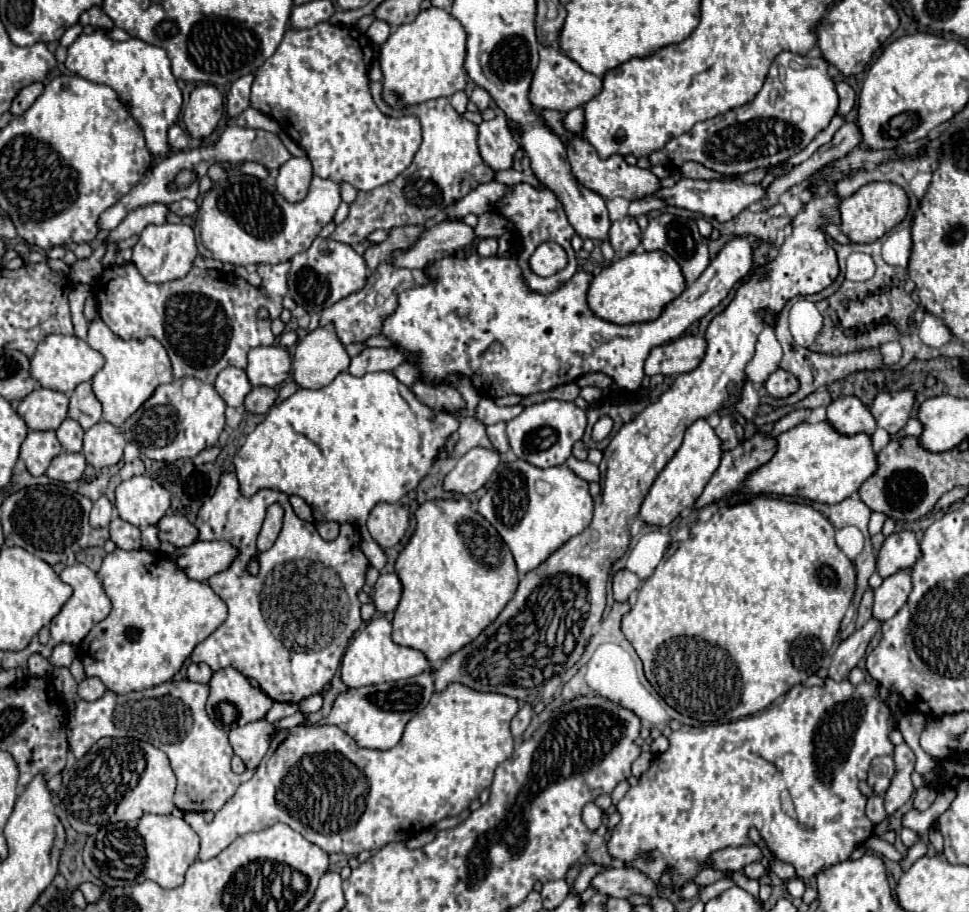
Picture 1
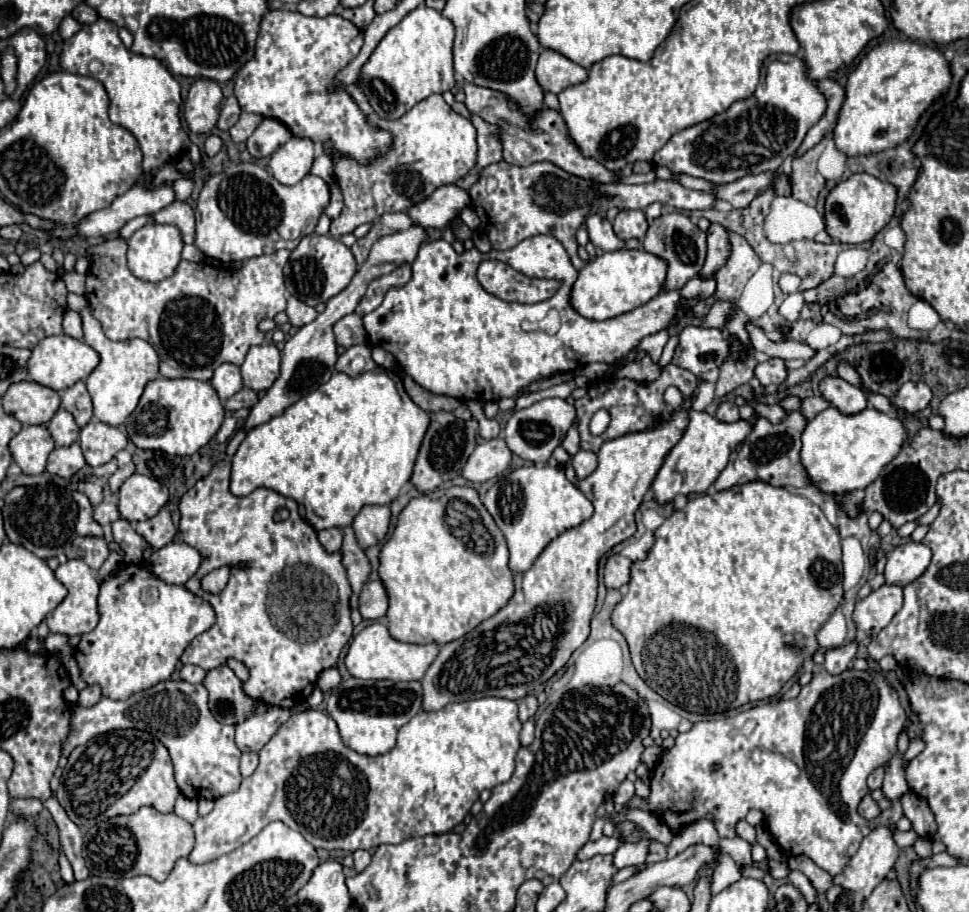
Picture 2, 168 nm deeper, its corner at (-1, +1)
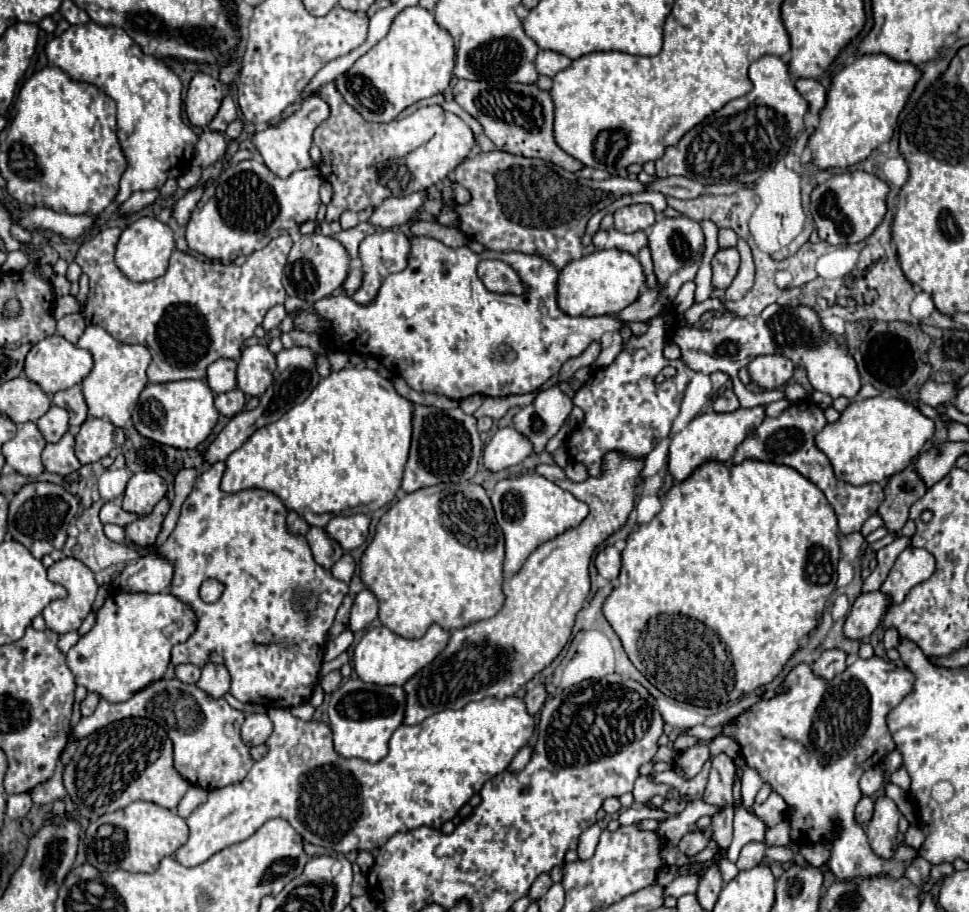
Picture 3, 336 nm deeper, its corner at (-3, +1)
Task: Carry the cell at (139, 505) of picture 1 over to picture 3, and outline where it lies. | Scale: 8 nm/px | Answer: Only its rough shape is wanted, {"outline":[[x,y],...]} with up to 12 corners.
{"outline":[[134,474],[126,486],[122,508],[148,516],[166,496],[158,474]]}

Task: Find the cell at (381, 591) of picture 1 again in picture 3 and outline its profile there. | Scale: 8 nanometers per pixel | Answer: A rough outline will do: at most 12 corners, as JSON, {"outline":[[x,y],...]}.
{"outline":[[366,588],[350,608],[348,630],[360,632],[378,616],[376,596]]}

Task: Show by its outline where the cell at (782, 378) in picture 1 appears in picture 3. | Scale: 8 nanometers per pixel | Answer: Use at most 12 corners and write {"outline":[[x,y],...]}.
{"outline":[[778,354],[758,356],[748,374],[774,390],[792,378],[794,364]]}

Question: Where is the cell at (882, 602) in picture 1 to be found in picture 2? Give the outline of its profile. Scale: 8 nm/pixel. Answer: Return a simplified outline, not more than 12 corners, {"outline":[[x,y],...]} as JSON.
{"outline":[[884,584],[858,600],[858,630],[876,636],[902,608],[898,584]]}

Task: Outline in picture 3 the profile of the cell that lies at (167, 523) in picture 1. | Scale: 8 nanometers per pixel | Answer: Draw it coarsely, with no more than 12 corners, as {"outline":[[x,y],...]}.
{"outline":[[170,500],[154,506],[152,514],[124,526],[126,540],[138,548],[156,542]]}

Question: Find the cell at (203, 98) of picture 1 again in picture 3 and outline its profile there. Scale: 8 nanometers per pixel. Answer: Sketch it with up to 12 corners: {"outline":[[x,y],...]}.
{"outline":[[198,72],[186,94],[186,116],[208,126],[224,98],[222,84]]}

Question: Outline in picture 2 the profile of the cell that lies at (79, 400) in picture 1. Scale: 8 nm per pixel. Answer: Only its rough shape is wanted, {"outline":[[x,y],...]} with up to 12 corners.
{"outline":[[76,382],[62,396],[78,426],[94,416],[92,398],[84,382]]}

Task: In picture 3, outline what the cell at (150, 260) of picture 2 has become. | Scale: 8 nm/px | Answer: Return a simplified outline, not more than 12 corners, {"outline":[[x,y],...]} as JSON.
{"outline":[[158,218],[130,222],[116,266],[132,282],[168,268],[174,234]]}

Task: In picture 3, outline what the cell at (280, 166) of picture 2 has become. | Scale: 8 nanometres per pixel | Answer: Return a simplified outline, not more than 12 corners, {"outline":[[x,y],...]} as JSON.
{"outline":[[308,96],[276,126],[258,128],[252,144],[280,178],[316,166],[312,134],[328,104]]}

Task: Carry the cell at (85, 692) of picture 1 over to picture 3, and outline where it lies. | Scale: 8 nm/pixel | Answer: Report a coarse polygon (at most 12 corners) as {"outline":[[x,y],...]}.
{"outline":[[88,694],[80,702],[80,714],[90,716],[100,702],[98,694]]}

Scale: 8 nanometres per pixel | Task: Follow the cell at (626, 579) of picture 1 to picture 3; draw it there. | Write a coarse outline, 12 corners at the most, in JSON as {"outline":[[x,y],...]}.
{"outline":[[606,546],[596,554],[596,570],[606,580],[620,574],[620,552]]}

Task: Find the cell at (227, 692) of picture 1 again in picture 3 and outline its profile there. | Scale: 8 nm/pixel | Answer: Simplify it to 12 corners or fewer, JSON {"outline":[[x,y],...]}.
{"outline":[[206,664],[198,686],[222,698],[230,690],[224,664]]}

